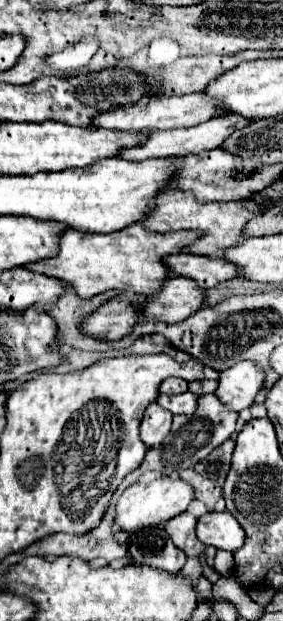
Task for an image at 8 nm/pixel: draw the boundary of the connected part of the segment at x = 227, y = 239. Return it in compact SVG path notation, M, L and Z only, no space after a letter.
M164 191L160 197L156 197L156 209L154 213L142 221L142 225L148 225L148 229L166 233L166 231L178 231L178 229L202 229L206 231L204 237L200 237L192 247L186 247L186 253L194 255L208 255L208 257L220 257L224 249L236 247L240 239L244 237L244 223L248 223L252 217L266 211L264 207L256 205L254 201L232 201L232 203L200 203L196 201L192 191Z

